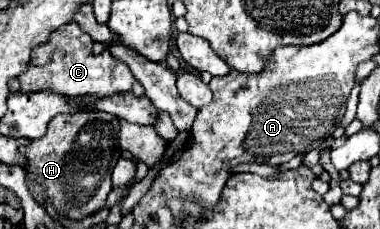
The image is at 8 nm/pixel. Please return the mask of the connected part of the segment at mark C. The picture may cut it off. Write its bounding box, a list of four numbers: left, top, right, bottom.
[19,23,135,97]

